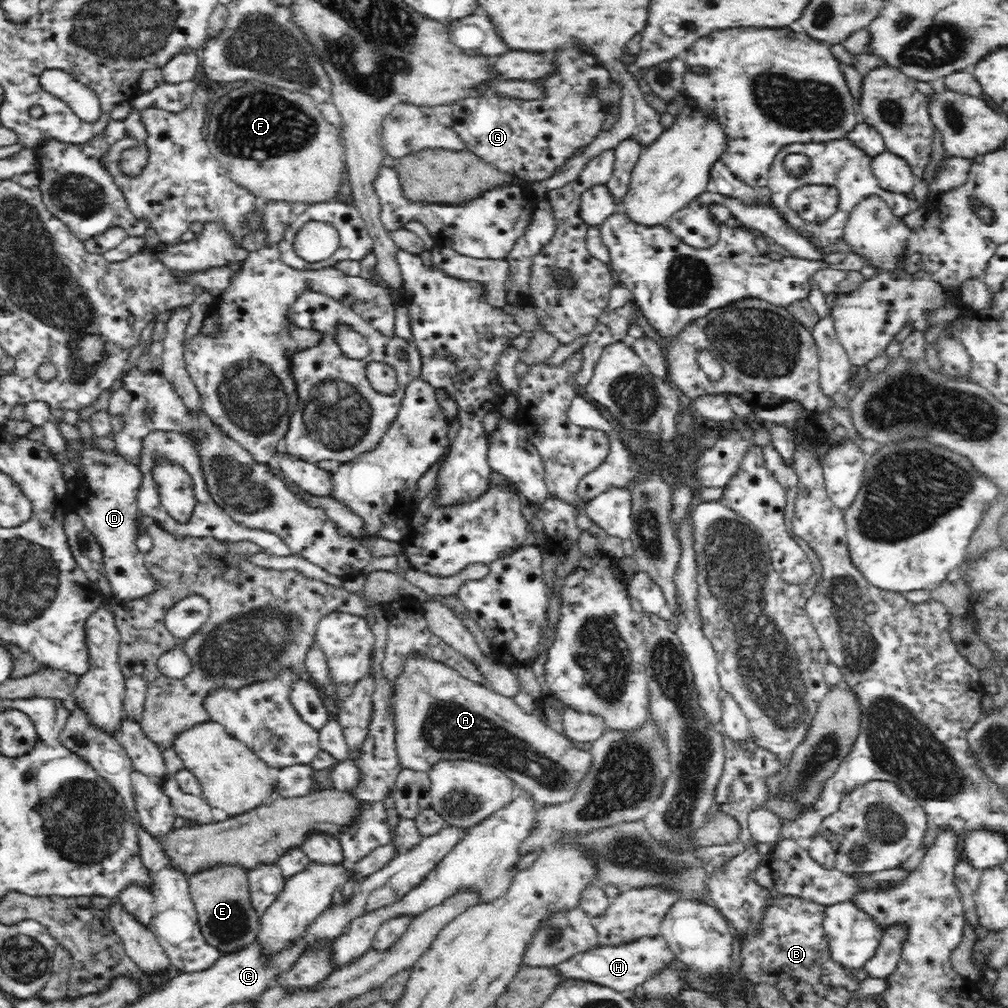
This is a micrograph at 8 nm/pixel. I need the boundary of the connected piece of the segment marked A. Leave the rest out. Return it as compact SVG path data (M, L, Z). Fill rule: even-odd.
M416 651L408 653L403 658L394 683L396 753L402 768L427 772L440 759L481 762L501 770L516 787L527 790L540 805L569 801L574 796L575 783L590 768L589 751L575 747L570 738L548 728L535 713L522 710L512 697L500 694L488 685L464 678L457 669L445 662Z

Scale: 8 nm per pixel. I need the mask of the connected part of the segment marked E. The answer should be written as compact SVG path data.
M220 863L195 873L190 873L190 895L198 913L199 926L208 944L225 954L257 941L261 927L261 914L250 900L249 869L234 863Z

